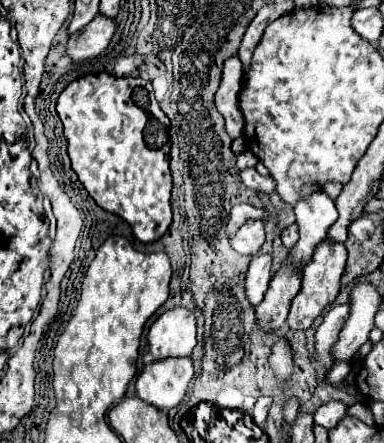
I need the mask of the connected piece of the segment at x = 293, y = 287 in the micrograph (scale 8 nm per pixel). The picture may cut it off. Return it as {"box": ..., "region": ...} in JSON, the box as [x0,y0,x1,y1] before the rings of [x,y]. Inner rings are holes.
{"box":[256,267,300,333],"region":[[[282,267],[270,281],[270,289],[266,291],[264,301],[256,307],[256,325],[262,329],[262,333],[274,333],[278,331],[286,317],[292,299],[300,291],[300,277],[296,271]],[[264,319],[270,319],[270,325],[264,327]]]}

